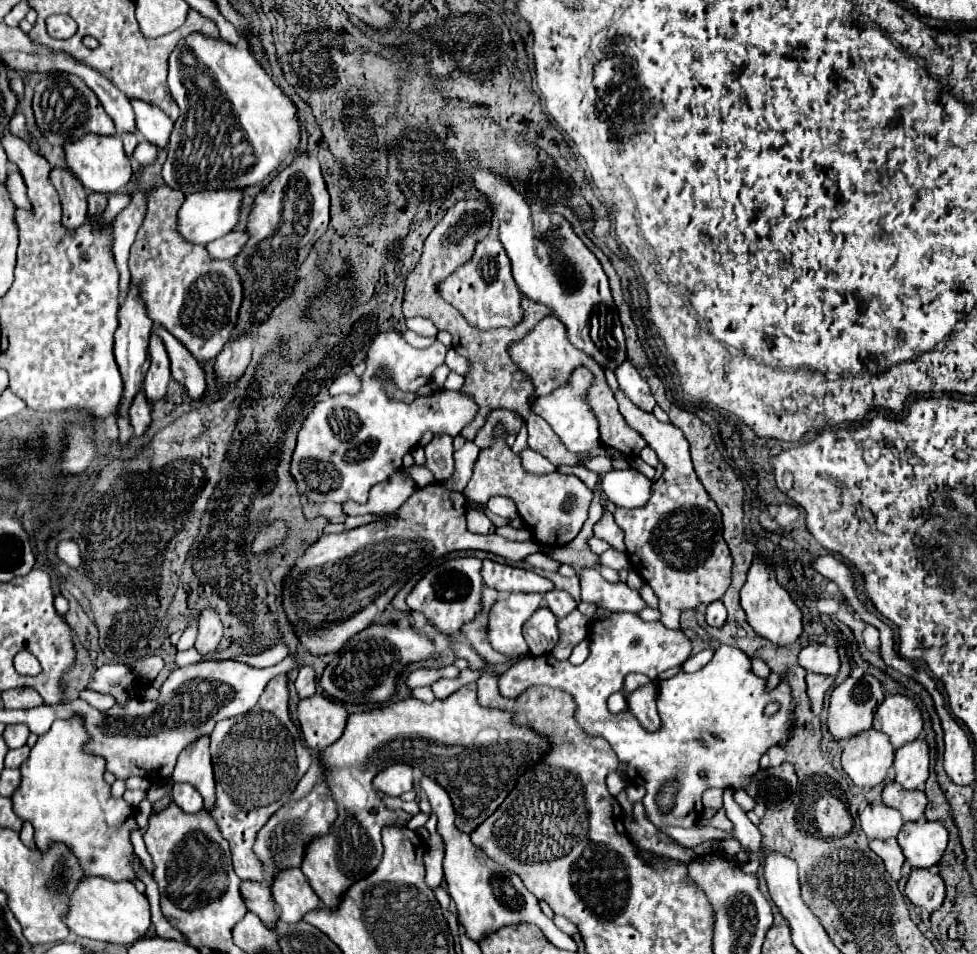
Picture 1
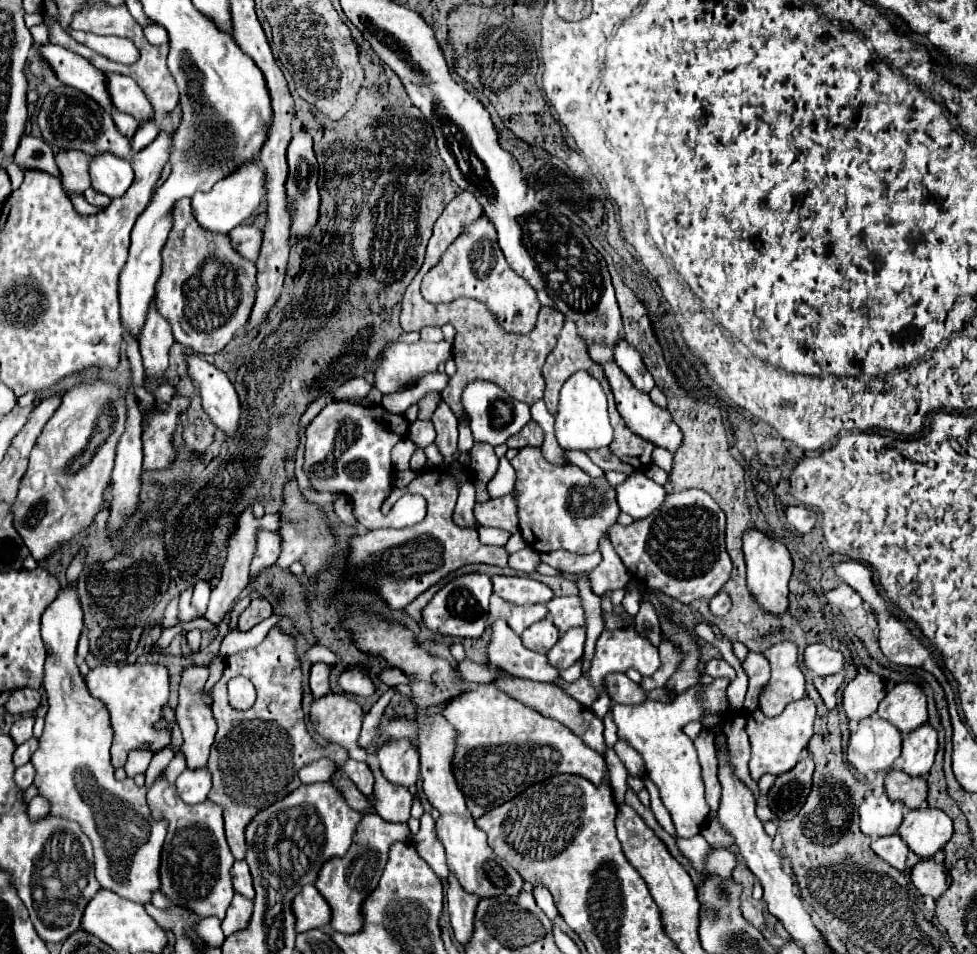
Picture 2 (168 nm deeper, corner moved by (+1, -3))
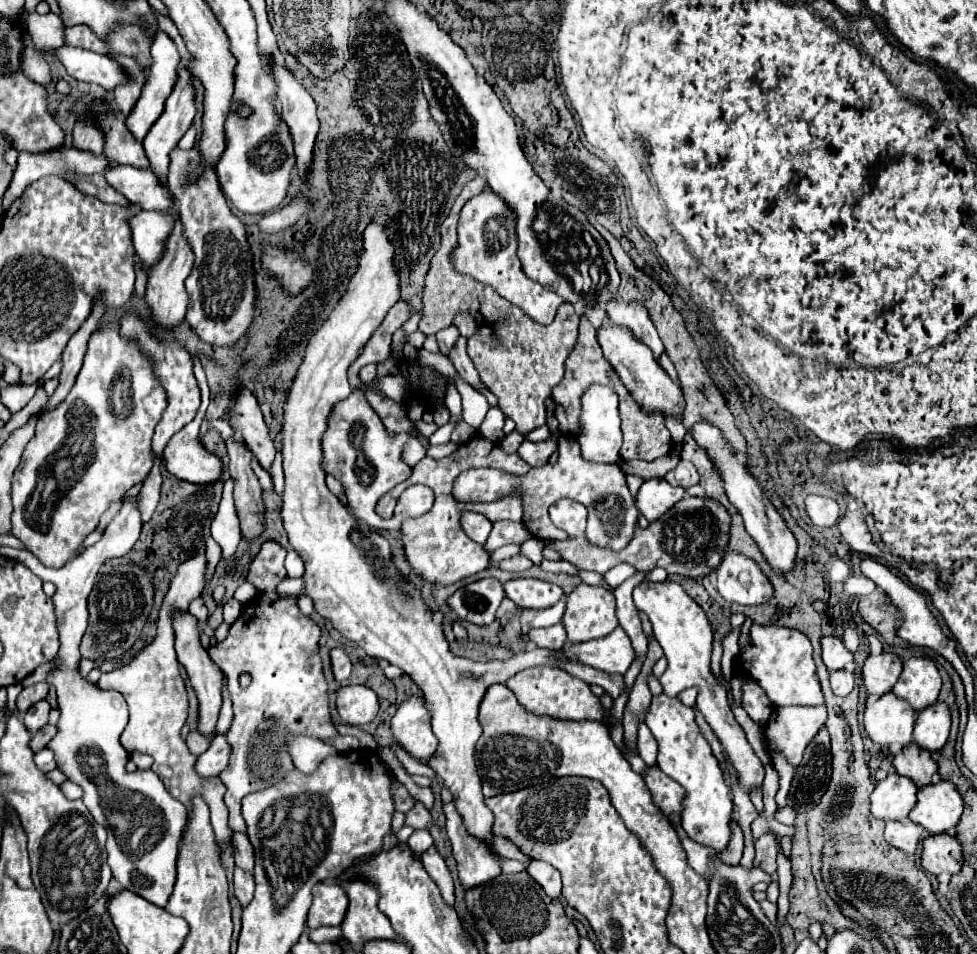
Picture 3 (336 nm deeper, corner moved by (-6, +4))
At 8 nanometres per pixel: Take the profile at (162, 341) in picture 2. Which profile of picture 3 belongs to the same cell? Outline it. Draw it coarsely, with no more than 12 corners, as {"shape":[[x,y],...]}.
{"shape":[[183,226],[167,236],[149,270],[153,318],[175,328],[187,312],[185,278],[193,252]]}

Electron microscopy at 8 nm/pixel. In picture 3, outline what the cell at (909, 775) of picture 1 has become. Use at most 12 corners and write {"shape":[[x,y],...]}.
{"shape":[[949,706],[917,714],[913,740],[939,752],[949,738]]}

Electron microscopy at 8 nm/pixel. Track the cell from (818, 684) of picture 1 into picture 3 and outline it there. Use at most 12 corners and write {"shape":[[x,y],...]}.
{"shape":[[851,670],[831,674],[835,696],[847,696],[855,686]]}

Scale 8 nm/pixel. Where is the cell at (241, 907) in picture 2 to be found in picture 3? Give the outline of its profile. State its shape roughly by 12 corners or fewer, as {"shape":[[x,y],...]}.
{"shape":[[233,872],[235,896],[247,906],[255,892],[253,874]]}

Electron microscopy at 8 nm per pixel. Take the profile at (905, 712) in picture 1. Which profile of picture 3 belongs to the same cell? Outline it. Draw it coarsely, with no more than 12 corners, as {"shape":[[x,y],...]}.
{"shape":[[911,656],[893,686],[917,712],[931,706],[941,676],[931,658]]}

